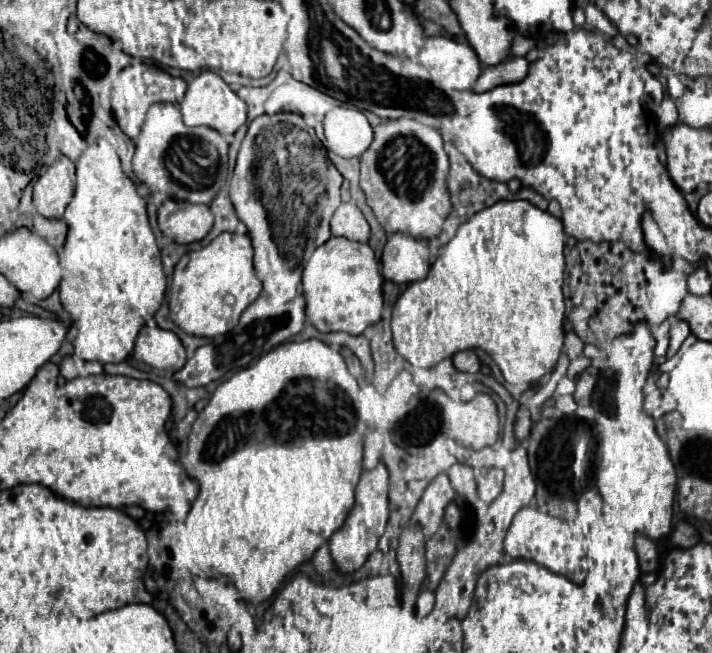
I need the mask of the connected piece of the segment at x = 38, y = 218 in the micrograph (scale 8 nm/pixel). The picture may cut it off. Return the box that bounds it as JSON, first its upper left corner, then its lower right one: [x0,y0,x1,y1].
[33,214,67,248]

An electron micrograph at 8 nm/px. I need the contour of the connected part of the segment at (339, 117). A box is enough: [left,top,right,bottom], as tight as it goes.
[323,108,373,158]

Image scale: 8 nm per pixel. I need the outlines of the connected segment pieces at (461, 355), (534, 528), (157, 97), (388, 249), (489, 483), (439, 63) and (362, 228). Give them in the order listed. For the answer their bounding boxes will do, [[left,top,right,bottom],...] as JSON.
[[453,350,479,372],[505,506,595,584],[111,62,187,138],[381,232,431,284],[477,468,503,502],[419,36,481,90],[331,202,369,242]]

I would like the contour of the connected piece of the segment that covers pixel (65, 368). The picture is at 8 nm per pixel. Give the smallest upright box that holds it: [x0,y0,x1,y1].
[59,356,77,380]

